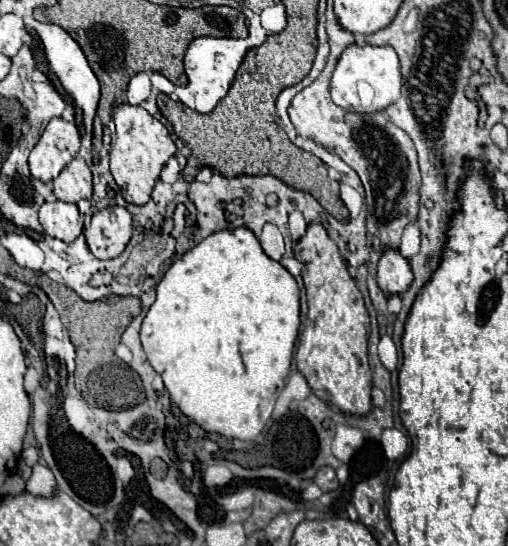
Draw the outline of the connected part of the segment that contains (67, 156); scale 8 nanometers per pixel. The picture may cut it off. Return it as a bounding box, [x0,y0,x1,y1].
[30,118,80,182]

